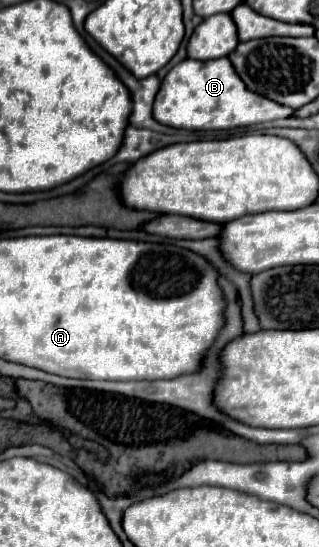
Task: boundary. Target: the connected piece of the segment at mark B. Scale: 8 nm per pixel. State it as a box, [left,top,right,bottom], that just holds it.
[154,58,292,130]

